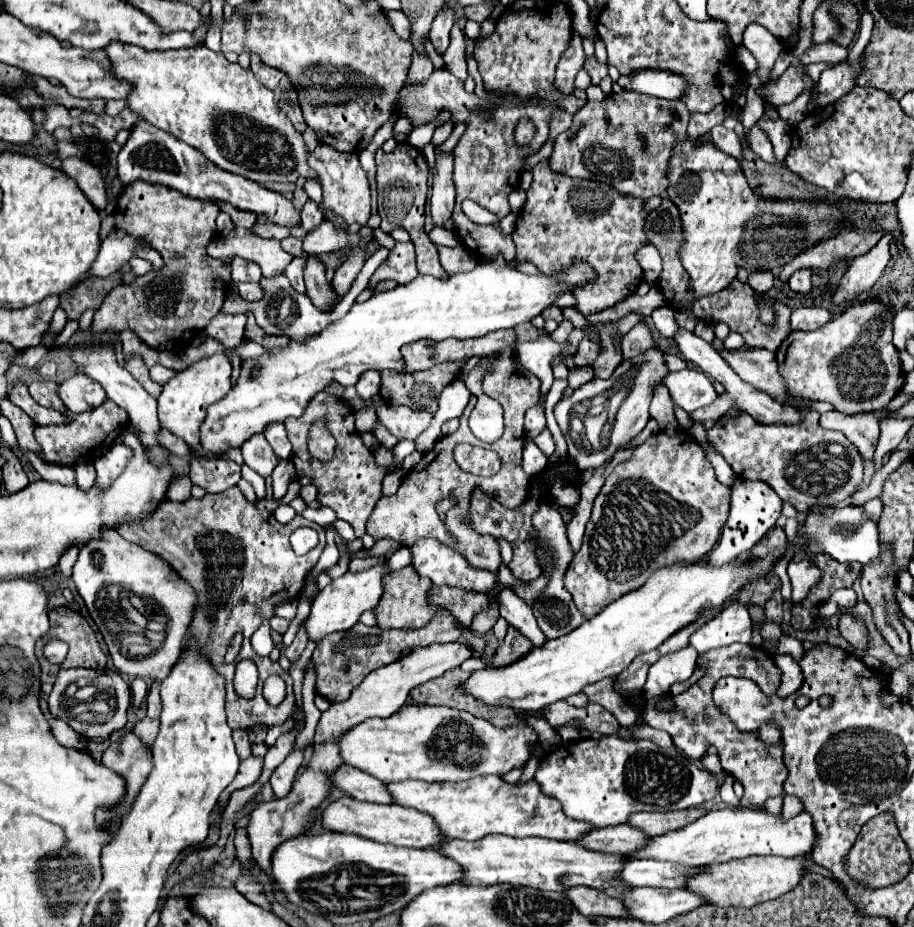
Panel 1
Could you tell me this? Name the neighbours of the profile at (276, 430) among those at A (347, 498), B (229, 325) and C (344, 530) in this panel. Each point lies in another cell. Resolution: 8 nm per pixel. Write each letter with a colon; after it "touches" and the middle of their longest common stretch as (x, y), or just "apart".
A: touches (288, 439)
B: apart
C: apart

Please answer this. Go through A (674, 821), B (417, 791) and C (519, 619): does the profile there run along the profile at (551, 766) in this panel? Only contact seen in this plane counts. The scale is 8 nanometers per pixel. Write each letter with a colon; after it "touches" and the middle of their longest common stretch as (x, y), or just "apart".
A: touches (664, 812)
B: touches (561, 805)
C: apart

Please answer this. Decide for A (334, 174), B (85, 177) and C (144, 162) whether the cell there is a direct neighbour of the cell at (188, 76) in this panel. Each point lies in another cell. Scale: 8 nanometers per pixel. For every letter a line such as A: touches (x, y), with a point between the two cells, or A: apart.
A: touches (313, 168)
B: apart
C: touches (201, 152)

